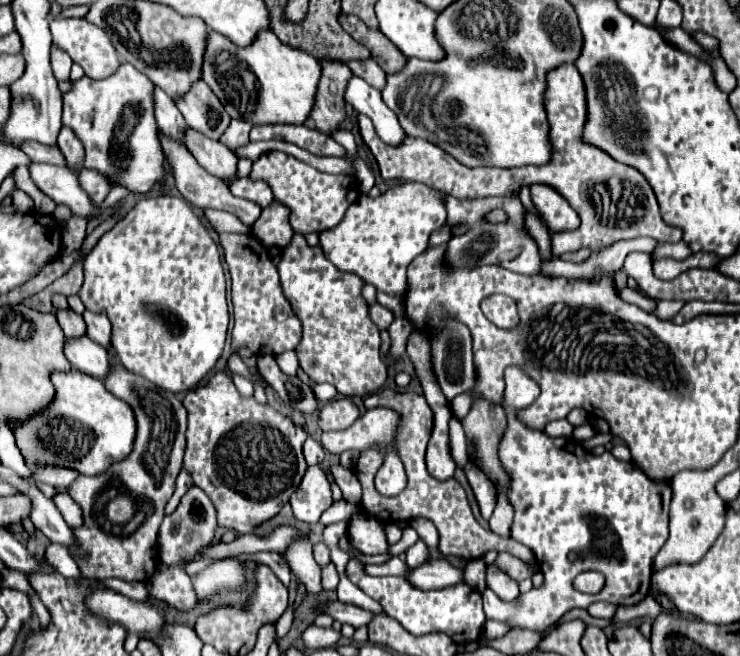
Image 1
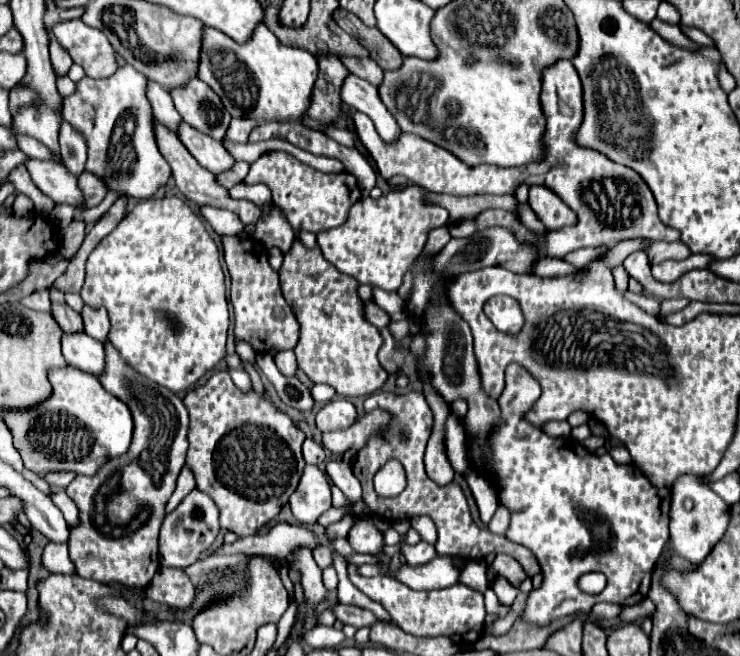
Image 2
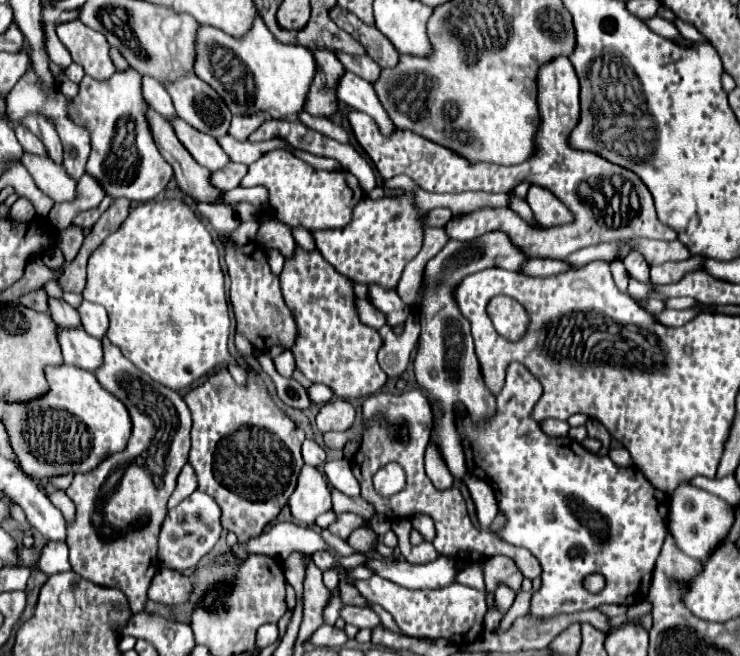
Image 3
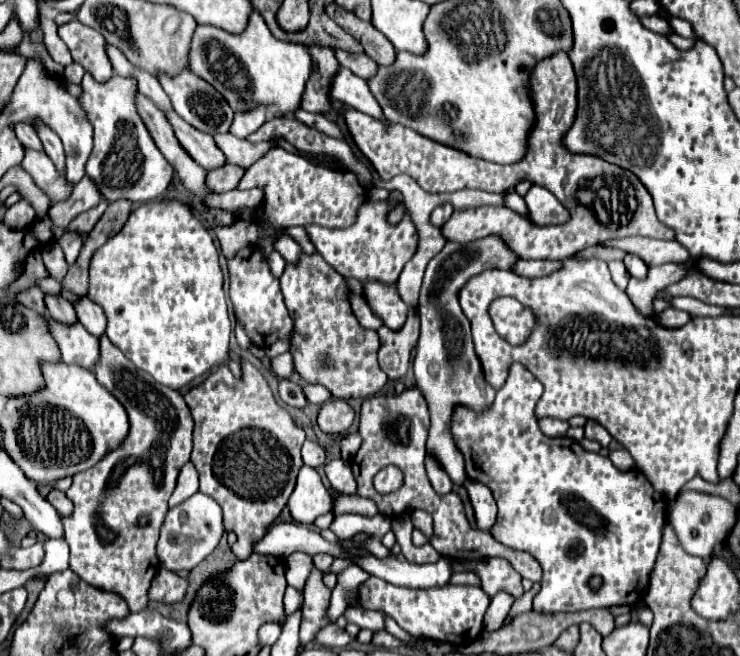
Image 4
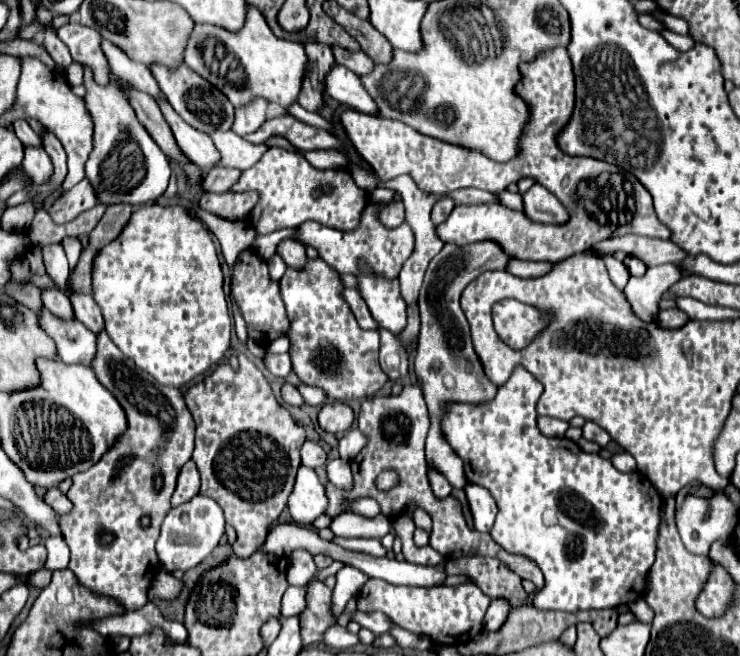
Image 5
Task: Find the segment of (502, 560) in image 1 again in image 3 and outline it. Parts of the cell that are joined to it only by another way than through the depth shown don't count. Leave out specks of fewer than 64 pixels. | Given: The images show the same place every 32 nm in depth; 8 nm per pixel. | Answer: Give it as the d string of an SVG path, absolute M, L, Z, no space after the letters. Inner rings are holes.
M494 556L482 562L482 574L484 574L484 586L486 592L496 592L500 584L506 584L516 594L520 592L522 574L516 568L516 564L506 556Z

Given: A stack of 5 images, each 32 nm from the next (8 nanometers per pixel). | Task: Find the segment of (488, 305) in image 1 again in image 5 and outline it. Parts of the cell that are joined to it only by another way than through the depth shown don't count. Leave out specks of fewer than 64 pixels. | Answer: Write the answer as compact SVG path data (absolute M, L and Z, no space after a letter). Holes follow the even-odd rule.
M500 300L492 308L494 330L510 348L526 348L550 322L550 312L540 312L536 306L518 300Z

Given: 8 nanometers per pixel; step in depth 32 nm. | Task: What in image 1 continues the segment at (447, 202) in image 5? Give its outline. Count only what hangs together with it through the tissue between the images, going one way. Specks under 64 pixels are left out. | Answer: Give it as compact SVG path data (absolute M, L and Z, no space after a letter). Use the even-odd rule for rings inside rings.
M402 182L390 186L390 190L378 198L362 196L348 208L344 220L336 228L320 232L318 238L324 256L336 268L356 274L362 282L386 294L402 296L408 264L428 248L430 234L444 224L446 208L442 194L418 182Z

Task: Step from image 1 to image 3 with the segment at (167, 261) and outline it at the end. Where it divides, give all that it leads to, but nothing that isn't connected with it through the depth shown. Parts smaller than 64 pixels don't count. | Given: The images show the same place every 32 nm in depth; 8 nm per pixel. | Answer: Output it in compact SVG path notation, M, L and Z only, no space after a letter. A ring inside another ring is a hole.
M164 198L138 204L120 230L112 232L88 260L88 282L82 294L88 302L102 304L108 312L108 338L118 346L128 360L156 382L182 390L196 378L208 374L214 366L228 362L230 318L224 274L218 262L218 248L182 200Z

